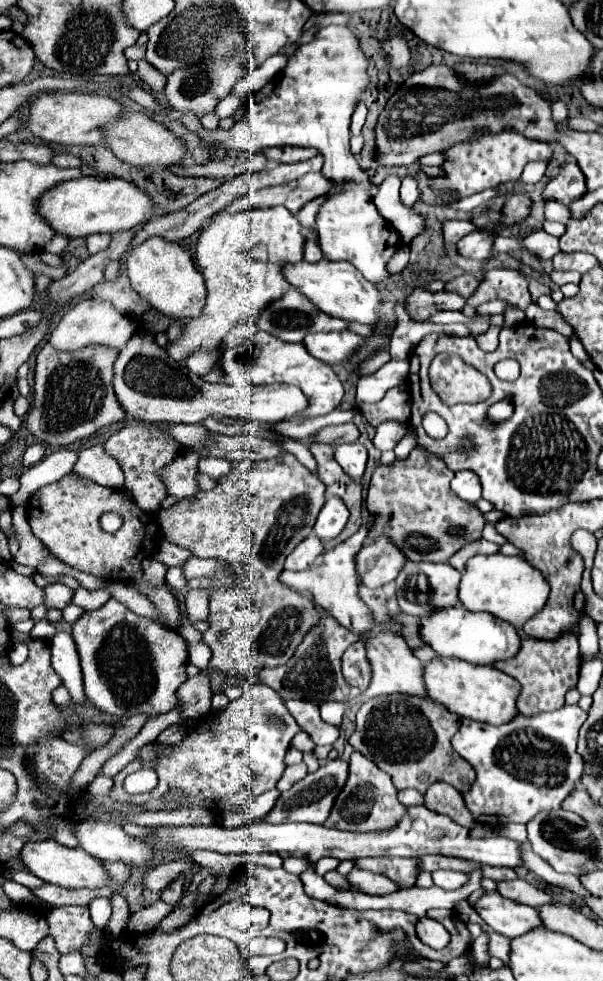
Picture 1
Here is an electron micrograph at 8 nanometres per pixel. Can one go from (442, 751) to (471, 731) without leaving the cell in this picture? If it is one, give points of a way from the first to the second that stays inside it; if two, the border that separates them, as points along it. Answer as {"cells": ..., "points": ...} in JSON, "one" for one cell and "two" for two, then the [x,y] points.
{"cells":"two","points":[[461,719],[460,729],[451,739],[451,745],[464,760],[467,760],[472,765],[474,778]]}

